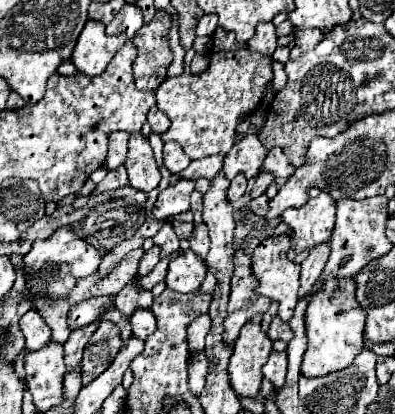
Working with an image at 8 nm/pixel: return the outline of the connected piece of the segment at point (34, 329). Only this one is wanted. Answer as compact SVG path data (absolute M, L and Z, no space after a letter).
M32 309L30 313L26 313L20 321L20 329L24 333L26 339L26 349L28 351L38 351L42 347L46 347L52 341L52 331L50 327L42 321L42 317L38 315L36 309Z

